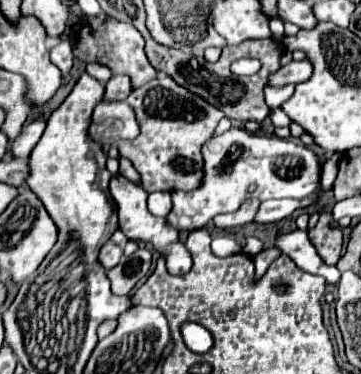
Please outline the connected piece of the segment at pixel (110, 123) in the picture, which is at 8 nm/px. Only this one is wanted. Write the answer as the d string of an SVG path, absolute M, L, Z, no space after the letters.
M99 102L93 110L89 136L101 146L117 144L119 140L133 140L139 134L135 114L127 102Z

